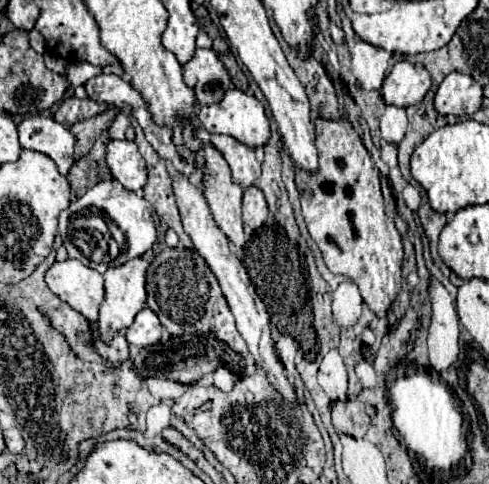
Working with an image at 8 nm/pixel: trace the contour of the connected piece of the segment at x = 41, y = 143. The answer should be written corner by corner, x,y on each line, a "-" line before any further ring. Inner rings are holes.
25,117
19,123
19,141
23,149
49,155
59,173
67,175
73,165
73,135
61,123
51,117

